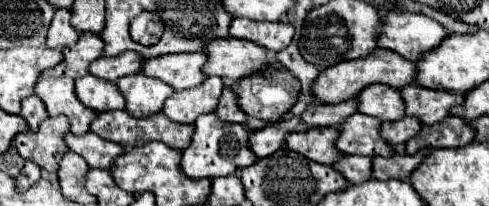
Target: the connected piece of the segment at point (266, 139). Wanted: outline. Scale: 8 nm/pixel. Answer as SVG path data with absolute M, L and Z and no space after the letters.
M291 117L279 123L269 123L267 127L253 131L251 135L251 151L257 157L267 157L271 153L275 153L277 149L281 149L285 145L285 139L289 133L297 131L297 133L305 133L309 127L303 123L301 117Z

